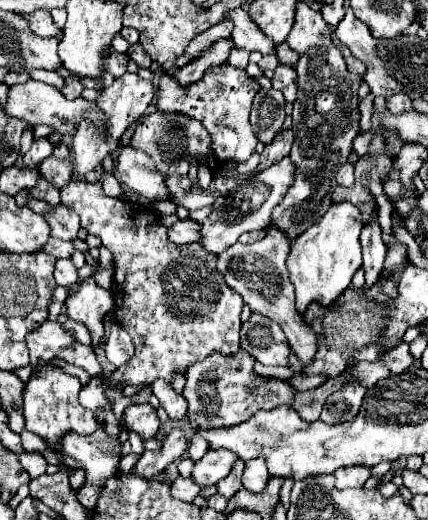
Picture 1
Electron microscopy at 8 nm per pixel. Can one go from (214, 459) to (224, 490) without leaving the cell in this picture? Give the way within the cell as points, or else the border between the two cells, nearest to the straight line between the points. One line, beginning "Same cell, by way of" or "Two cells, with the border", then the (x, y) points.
Two cells, with the border (217, 485), (221, 480), (223, 480), (223, 478), (226, 478), (231, 473), (233, 464), (238, 459)

